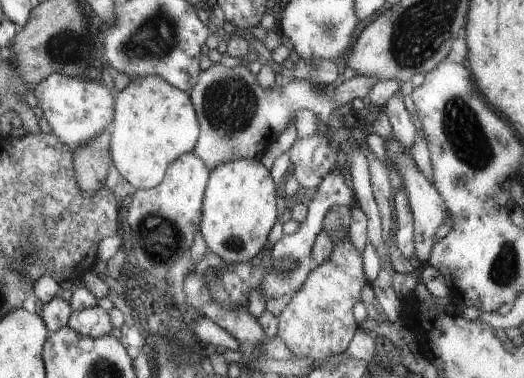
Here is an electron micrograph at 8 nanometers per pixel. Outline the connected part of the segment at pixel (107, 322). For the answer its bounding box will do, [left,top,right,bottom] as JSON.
[67,305,114,339]

